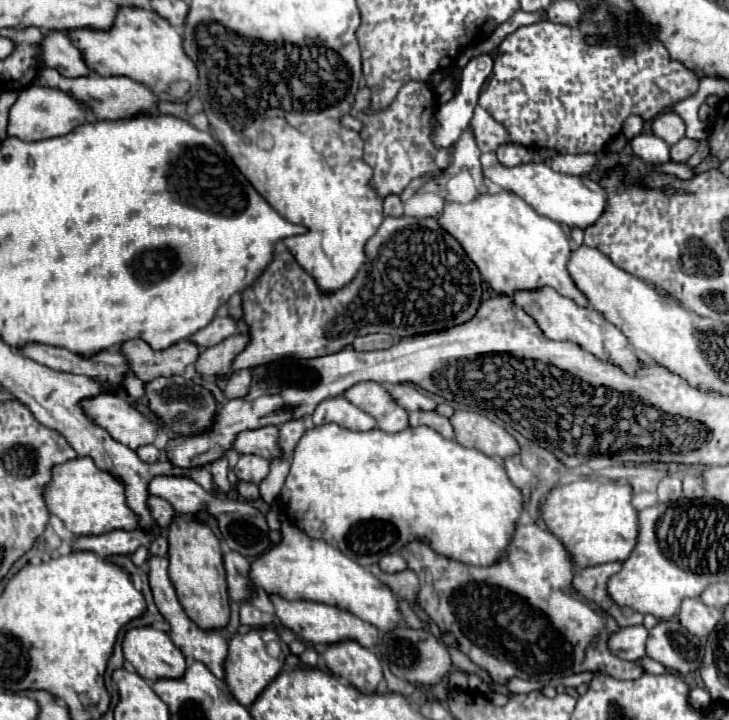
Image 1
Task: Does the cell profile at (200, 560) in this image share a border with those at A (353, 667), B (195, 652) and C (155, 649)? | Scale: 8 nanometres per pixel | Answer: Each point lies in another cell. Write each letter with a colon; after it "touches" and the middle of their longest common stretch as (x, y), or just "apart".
A: apart
B: touches (182, 605)
C: apart

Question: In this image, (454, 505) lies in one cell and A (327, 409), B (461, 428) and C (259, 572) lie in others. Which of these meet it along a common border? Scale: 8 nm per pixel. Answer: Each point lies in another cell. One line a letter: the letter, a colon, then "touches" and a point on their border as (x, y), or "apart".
A: touches (343, 426)
B: touches (477, 450)
C: touches (328, 544)

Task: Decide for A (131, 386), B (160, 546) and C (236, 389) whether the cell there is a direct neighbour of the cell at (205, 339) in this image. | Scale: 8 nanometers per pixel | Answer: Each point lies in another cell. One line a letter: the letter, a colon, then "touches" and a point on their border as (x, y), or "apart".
A: apart
B: apart
C: apart

